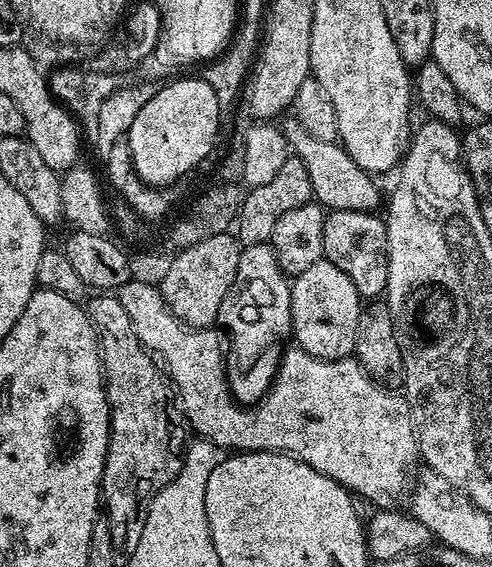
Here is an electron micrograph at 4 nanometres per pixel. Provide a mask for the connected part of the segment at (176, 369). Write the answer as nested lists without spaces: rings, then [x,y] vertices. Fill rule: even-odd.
[[[298,347],[285,348],[280,358],[280,370],[276,372],[267,395],[255,405],[247,406],[234,400],[228,389],[225,356],[223,348],[164,349],[158,353],[166,376],[174,386],[175,396],[176,393],[180,396],[184,417],[192,424],[197,438],[213,441],[224,451],[287,453],[314,467],[314,471],[334,479],[357,498],[373,501],[377,510],[391,510],[399,506],[396,504],[403,497],[405,500],[409,496],[417,472],[416,461],[418,465],[418,446],[412,437],[412,427],[408,425],[410,407],[399,392],[373,381],[359,361],[352,357],[323,361]]]

